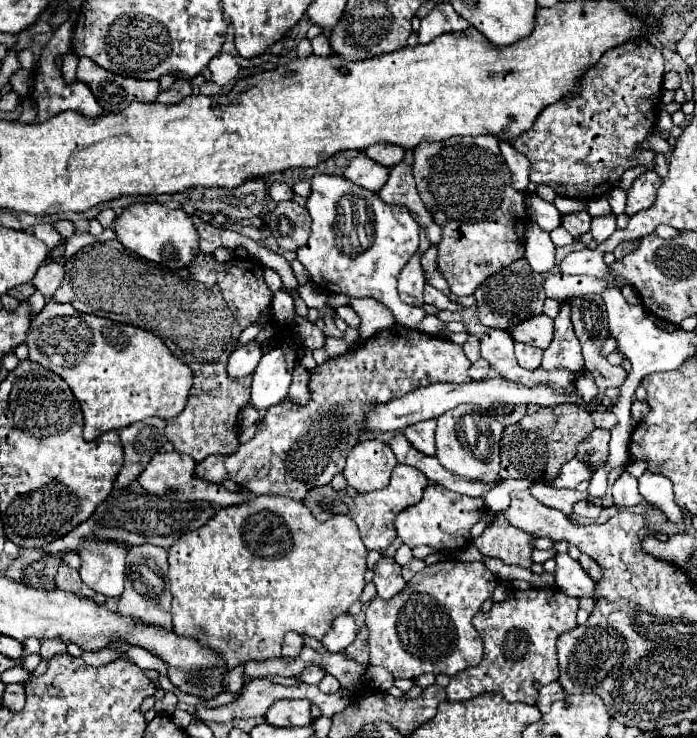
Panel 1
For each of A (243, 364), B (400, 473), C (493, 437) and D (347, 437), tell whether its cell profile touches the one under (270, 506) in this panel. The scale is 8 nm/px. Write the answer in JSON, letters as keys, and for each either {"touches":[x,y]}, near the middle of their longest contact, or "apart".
{"A":"apart","B":{"touches":[358,532]},"C":"apart","D":{"touches":[277,495]}}

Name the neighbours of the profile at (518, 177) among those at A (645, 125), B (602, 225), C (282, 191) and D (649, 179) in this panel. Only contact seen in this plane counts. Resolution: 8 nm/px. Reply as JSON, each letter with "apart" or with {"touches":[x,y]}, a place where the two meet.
{"A":{"touches":[526,157]},"B":"apart","C":"apart","D":"apart"}

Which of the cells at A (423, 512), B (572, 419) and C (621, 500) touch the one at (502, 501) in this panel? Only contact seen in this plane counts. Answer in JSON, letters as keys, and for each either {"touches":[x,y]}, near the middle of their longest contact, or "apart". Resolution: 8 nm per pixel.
{"A":{"touches":[484,504]},"B":{"touches":[518,479]},"C":"apart"}

